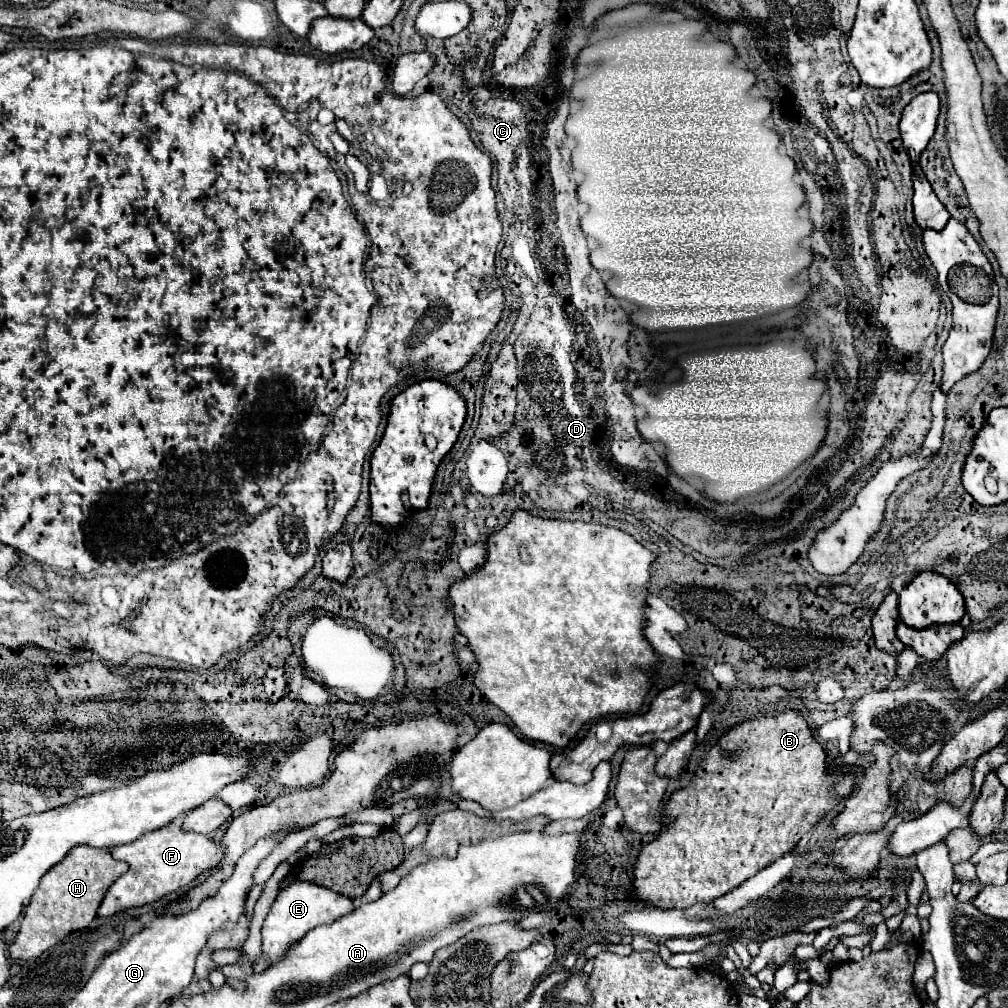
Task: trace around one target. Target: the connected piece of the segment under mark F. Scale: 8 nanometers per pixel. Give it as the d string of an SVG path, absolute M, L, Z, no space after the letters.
M170 823L162 829L144 833L140 839L126 843L122 847L112 849L112 857L126 861L128 871L120 879L114 881L112 889L108 889L102 905L98 907L98 917L112 917L132 907L144 907L148 903L156 903L166 895L186 891L198 879L208 875L212 869L222 865L220 843L214 843L206 835L184 833L178 825Z

